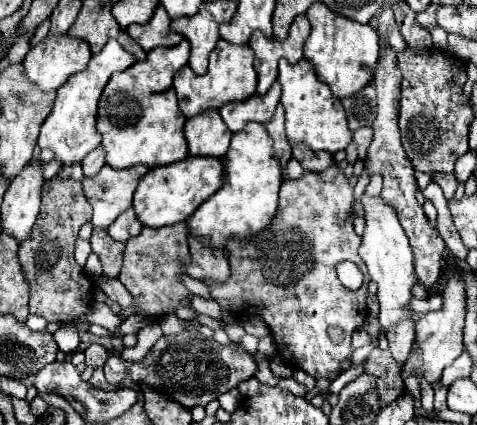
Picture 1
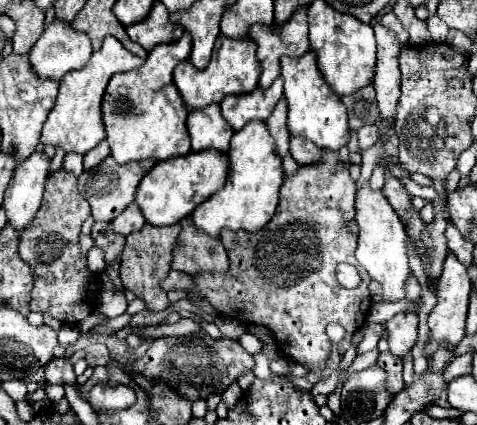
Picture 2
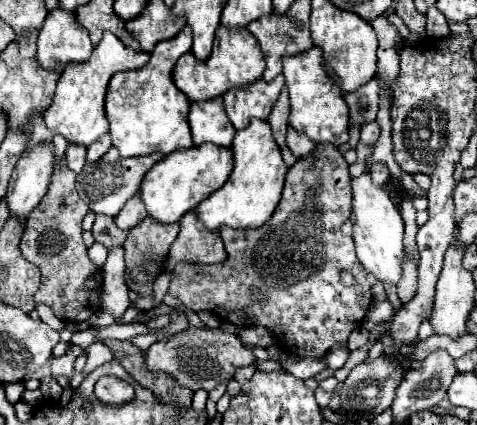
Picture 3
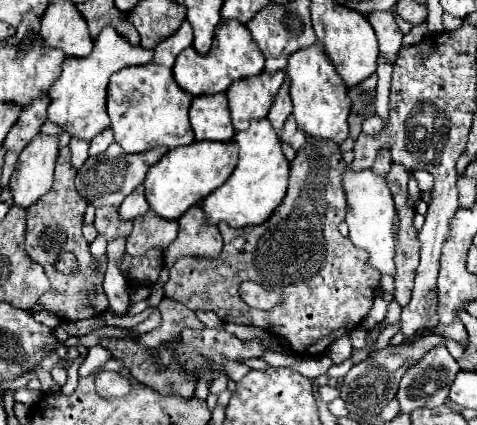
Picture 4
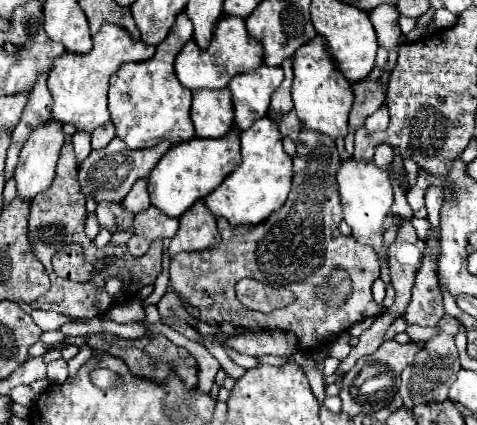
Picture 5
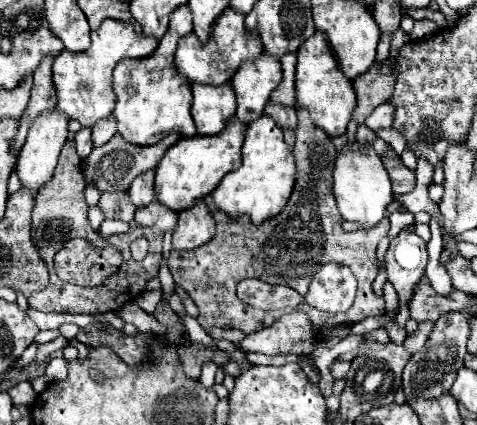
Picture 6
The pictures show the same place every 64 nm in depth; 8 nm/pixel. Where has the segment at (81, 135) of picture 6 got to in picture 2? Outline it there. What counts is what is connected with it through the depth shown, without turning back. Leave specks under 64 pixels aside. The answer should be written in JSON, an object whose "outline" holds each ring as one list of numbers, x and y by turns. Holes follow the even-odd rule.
{"outline":[[68,152,66,156,64,156,64,170,68,170,68,172,72,172,74,176,80,176,82,174,82,154,76,154,76,152]]}

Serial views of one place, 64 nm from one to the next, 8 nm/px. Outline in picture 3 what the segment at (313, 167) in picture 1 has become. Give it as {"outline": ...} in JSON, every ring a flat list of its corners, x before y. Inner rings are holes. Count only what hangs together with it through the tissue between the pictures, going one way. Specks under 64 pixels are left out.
{"outline":[[288,126,288,134,286,134,286,144,288,144,288,148,292,150,292,154,296,158,310,154,314,150,314,146,316,146,308,136,304,136,300,132,294,132,290,126]]}

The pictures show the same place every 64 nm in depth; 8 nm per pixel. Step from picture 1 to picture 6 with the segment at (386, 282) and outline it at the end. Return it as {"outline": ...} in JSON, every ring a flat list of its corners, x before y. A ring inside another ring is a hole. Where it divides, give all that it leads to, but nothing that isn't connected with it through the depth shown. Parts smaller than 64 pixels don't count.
{"outline":[[358,142,346,144,336,154,332,178,334,178,332,194,336,198,338,210,340,210,344,220,360,222,364,226,364,230,368,230,384,218,384,212,386,212,388,204,392,202,392,186,390,186,388,172,386,172,380,156,376,154,376,150,372,146,366,144,366,152,362,152]]}

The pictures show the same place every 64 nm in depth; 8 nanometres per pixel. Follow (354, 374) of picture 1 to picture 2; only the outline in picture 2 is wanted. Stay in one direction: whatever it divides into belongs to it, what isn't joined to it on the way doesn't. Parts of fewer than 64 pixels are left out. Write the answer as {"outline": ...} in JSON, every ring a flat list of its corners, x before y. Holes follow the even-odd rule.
{"outline":[[376,348,370,352,355,357,352,365,349,367,346,373,343,382,345,382,348,379,348,376,350,374,353,374,354,372,360,372,366,368,369,368,370,366,373,366,376,362,376,359,378,358,378,355,379,355,379,350,378,348]]}

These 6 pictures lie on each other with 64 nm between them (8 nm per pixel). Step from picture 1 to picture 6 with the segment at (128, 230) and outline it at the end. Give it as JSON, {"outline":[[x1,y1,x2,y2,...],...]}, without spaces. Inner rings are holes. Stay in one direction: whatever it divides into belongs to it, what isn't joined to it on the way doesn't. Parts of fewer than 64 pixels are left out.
{"outline":[[152,168,150,172,142,172,140,176,136,176,136,180,132,182,128,194,136,208,142,208,154,200,154,174,156,170]]}

